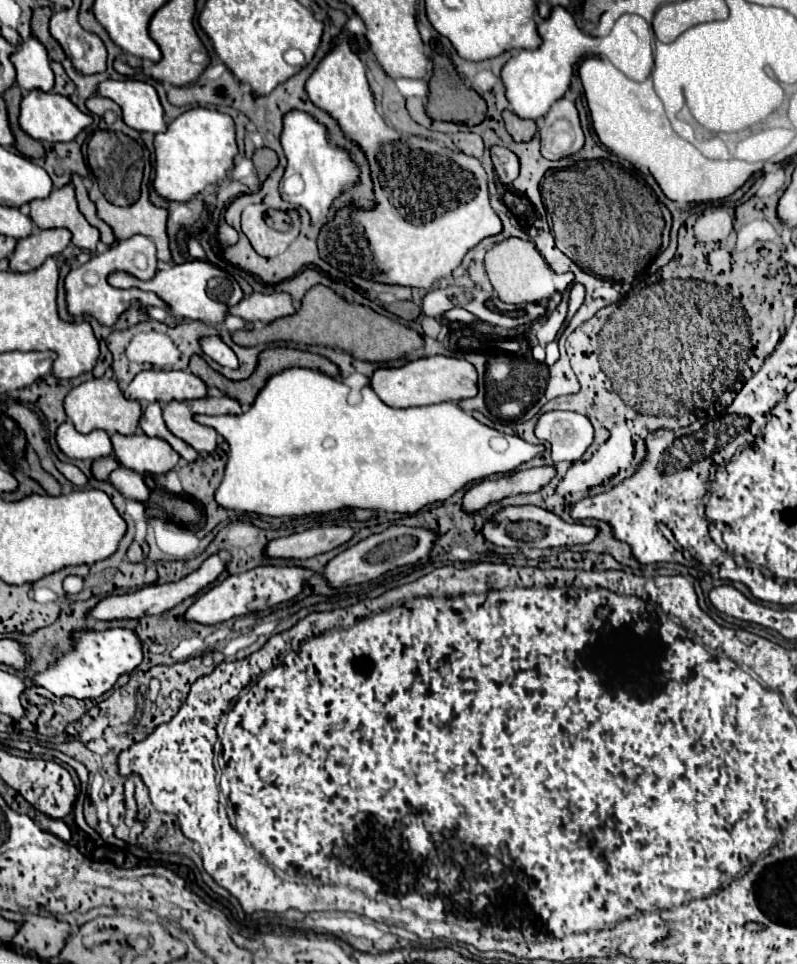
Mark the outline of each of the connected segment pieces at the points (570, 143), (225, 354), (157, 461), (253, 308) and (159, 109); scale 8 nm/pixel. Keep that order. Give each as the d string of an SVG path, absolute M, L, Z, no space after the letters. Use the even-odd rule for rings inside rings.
M557 100L541 126L541 154L547 160L561 160L579 152L585 136L579 124L577 108L571 100Z
M203 336L199 338L199 346L203 354L207 354L217 364L227 366L227 368L239 368L239 360L235 352L221 340L221 336Z
M113 434L111 442L117 460L139 474L167 474L179 464L179 454L161 438Z
M253 292L245 296L237 306L231 306L229 312L233 316L241 316L247 322L273 322L283 316L291 316L295 312L291 304L291 296L287 292L273 292L273 294L259 294Z
M105 80L99 94L117 102L123 110L123 122L139 132L165 132L163 106L155 88L139 80Z

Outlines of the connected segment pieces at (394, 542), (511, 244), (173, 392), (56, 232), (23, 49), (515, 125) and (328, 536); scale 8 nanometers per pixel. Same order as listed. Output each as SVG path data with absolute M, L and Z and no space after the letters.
M389 526L387 530L373 534L361 542L357 542L355 546L347 548L345 552L341 552L339 556L335 556L327 568L325 568L325 580L335 586L351 586L351 584L361 584L373 578L379 578L381 574L385 574L387 570L393 570L397 566L403 564L413 564L419 558L427 556L433 548L437 540L437 532L429 530L429 528L411 528L411 526Z
M509 238L509 240L503 240L501 244L495 244L485 256L485 270L489 274L489 280L491 280L497 296L503 302L545 304L545 308L549 308L549 312L553 312L557 308L557 304L561 302L563 290L573 282L571 272L555 274L545 264L545 260L537 252L537 248L531 242L519 240L519 238Z
M145 370L125 390L125 398L139 402L171 402L205 398L207 386L189 370Z
M67 228L35 230L31 236L17 240L17 246L9 258L9 268L13 272L31 272L39 268L49 256L61 254L71 242L71 232Z
M33 36L17 46L17 52L11 56L13 66L17 68L17 84L25 90L51 92L55 78L49 66L49 56L43 44Z
M509 110L503 112L503 122L515 142L529 142L537 132L537 124L533 120L523 120Z
M325 526L309 528L301 534L291 534L287 538L277 538L269 542L267 556L271 558L297 558L305 560L321 552L329 552L353 538L351 526Z

